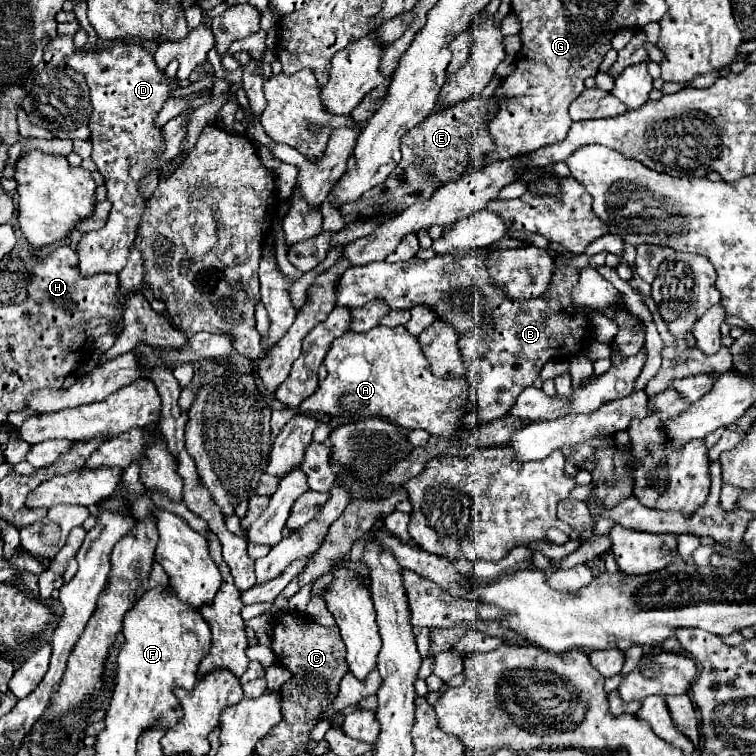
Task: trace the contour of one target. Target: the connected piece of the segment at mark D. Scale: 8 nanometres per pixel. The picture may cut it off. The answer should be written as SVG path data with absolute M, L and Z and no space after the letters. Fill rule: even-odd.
M113 44L97 52L75 52L67 64L81 72L89 84L93 116L89 122L93 154L91 160L105 178L107 198L113 204L107 224L97 232L85 232L77 244L79 274L83 278L93 274L117 274L125 266L129 248L135 242L139 222L145 212L145 200L139 194L139 180L145 172L157 168L163 148L161 130L155 128L155 116L169 98L169 90L177 84L167 80L155 66L153 56L137 44Z

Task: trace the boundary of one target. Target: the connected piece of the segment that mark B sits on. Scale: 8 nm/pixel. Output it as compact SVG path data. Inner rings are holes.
M489 246L471 252L465 258L457 258L451 254L433 256L431 260L407 260L407 262L371 262L365 266L351 266L337 284L337 306L365 306L373 300L383 300L391 310L411 310L415 306L427 306L431 308L439 320L449 322L457 334L459 334L459 350L461 356L469 368L469 378L475 388L477 404L479 404L479 416L481 420L497 420L511 412L517 396L533 386L535 378L539 376L541 368L556 358L570 358L583 350L585 342L591 338L591 316L595 312L607 316L609 320L615 320L615 314L621 310L627 310L623 304L623 298L619 296L617 304L593 310L579 306L571 300L571 292L575 284L579 282L579 270L573 266L555 266L549 288L533 300L511 300L507 294L503 294L493 278L489 276L489 270L485 266L489 254Z

